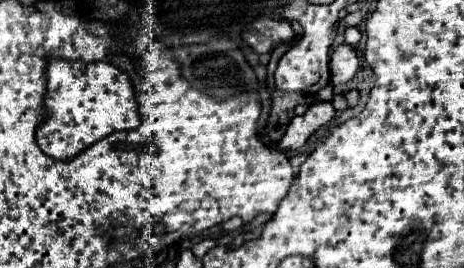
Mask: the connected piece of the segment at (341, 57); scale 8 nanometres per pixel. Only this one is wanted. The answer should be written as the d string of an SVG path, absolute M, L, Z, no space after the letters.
M343 43L333 51L329 65L331 65L331 85L347 83L355 77L359 69L359 57L353 47Z

